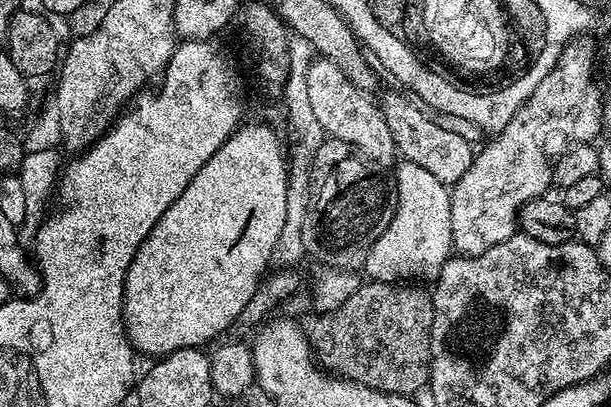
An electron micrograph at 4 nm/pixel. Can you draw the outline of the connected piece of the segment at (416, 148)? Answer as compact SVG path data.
M403 93L387 95L381 99L381 110L385 125L389 125L389 133L393 133L395 150L406 162L421 165L421 169L433 173L437 181L448 185L454 185L458 179L465 177L465 169L469 169L473 158L470 142L449 133L448 130L438 128L436 122L431 121L425 111L417 109L417 106L407 101Z

